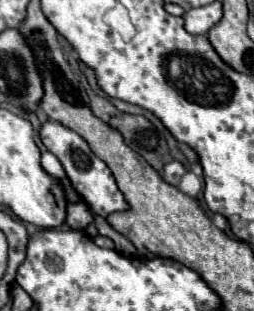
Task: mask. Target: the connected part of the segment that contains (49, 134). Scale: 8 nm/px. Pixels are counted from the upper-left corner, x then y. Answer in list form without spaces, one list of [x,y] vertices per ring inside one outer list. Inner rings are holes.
[[[45,121],[41,125],[41,131],[39,131],[39,137],[43,141],[43,145],[61,161],[71,185],[75,187],[75,191],[85,199],[85,203],[101,217],[107,217],[109,213],[115,213],[115,211],[123,211],[127,209],[127,203],[123,199],[123,193],[117,189],[115,185],[115,177],[113,173],[109,171],[109,167],[93,155],[89,143],[79,135],[75,133],[73,129],[57,123],[57,121]]]

